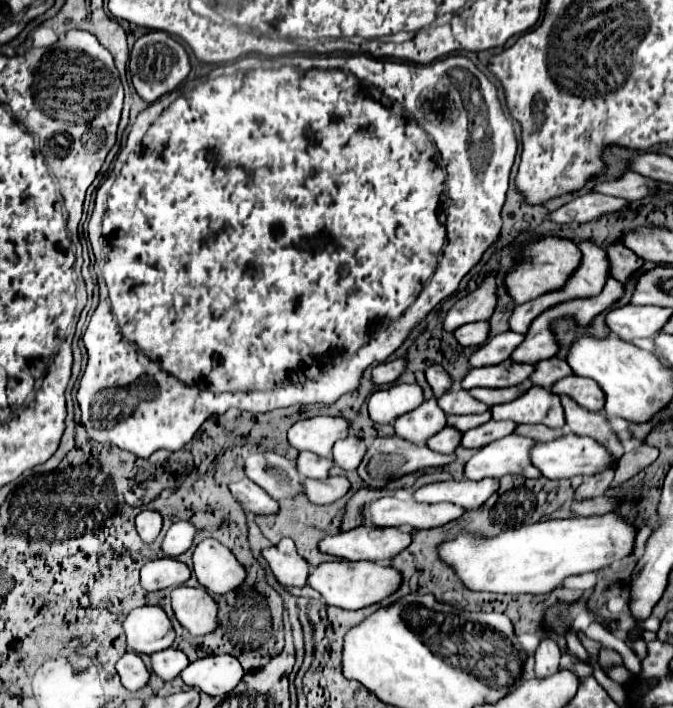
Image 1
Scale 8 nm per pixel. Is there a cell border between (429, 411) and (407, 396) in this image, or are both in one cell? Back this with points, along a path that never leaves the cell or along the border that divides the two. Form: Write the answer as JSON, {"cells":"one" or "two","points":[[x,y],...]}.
{"cells":"two","points":[[392,426],[401,415],[414,411],[426,401]]}

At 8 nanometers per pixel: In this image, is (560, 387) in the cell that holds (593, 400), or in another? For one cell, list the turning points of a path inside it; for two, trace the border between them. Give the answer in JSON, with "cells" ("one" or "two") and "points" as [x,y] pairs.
{"cells":"one","points":[[577,396]]}

